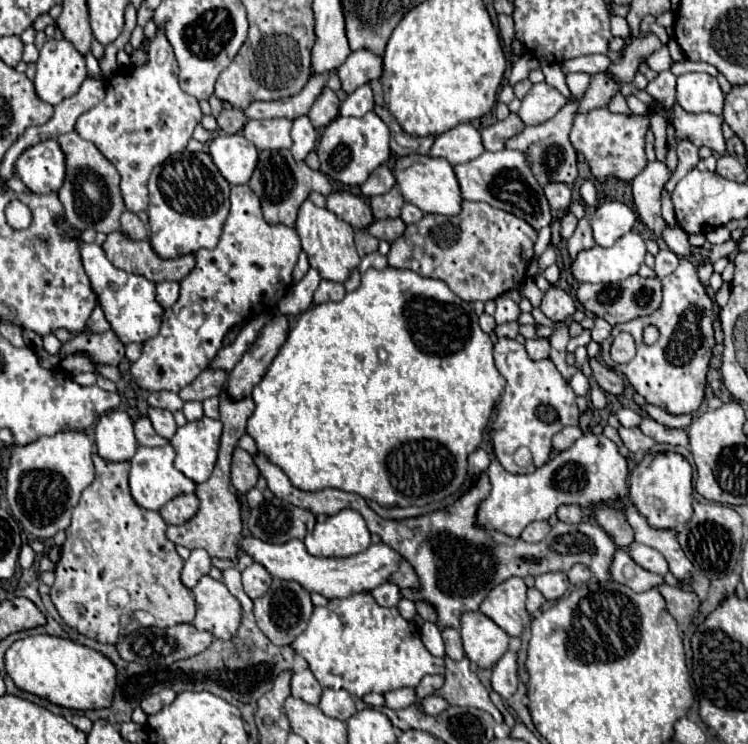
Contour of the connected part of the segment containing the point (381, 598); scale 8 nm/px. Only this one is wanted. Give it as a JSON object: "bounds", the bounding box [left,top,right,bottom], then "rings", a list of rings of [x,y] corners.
{"bounds":[371,583,401,607],"rings":[[[383,583],[383,585],[375,587],[371,591],[371,595],[373,595],[375,603],[381,605],[381,607],[395,607],[399,603],[399,599],[401,599],[399,587],[393,585],[393,583]]]}

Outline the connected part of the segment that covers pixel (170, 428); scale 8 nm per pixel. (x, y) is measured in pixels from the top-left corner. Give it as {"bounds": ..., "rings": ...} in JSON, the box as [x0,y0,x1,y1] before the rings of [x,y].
{"bounds":[149,409,177,441],"rings":[[[149,409],[149,419],[153,423],[153,429],[165,437],[167,441],[173,439],[173,435],[177,433],[177,423],[173,419],[173,415],[165,409]]]}

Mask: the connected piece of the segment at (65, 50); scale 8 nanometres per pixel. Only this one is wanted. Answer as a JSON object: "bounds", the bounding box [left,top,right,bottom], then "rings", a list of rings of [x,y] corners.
{"bounds":[35,39,87,105],"rings":[[[47,39],[37,59],[35,91],[45,103],[57,105],[73,97],[87,77],[85,57],[67,39]]]}

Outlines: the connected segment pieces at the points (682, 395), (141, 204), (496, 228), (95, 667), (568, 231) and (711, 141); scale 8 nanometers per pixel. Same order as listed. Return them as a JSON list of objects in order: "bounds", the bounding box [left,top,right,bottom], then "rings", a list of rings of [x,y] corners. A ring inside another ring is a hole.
[{"bounds":[601,257,717,413],"rings":[[[679,257],[679,267],[671,275],[663,277],[661,309],[657,309],[653,317],[639,317],[637,321],[615,325],[611,337],[601,343],[603,363],[613,371],[621,371],[623,377],[635,387],[635,391],[647,399],[649,405],[665,407],[669,413],[695,413],[705,399],[705,381],[715,347],[715,317],[717,307],[699,281],[697,269],[691,261]],[[647,325],[659,329],[659,339],[653,345],[643,343],[643,329]],[[621,331],[631,333],[637,343],[637,355],[625,365],[617,365],[609,357],[613,335]]]},{"bounds":[75,27,201,213],"rings":[[[159,27],[151,47],[149,47],[149,61],[141,67],[127,67],[121,69],[113,75],[113,79],[109,79],[107,83],[107,97],[101,101],[101,105],[93,107],[89,113],[83,113],[77,119],[75,131],[87,139],[93,141],[95,147],[115,165],[115,169],[121,175],[121,195],[125,201],[127,211],[139,213],[139,211],[147,211],[147,181],[149,175],[153,171],[155,165],[159,165],[161,161],[165,161],[169,155],[181,153],[187,147],[187,141],[191,139],[191,133],[195,129],[195,125],[201,121],[201,109],[199,103],[193,95],[185,93],[179,87],[179,65],[175,59],[175,53],[165,37],[165,29]]]},{"bounds":[387,201,537,303],"rings":[[[463,201],[461,205],[461,213],[457,215],[433,215],[427,213],[423,215],[421,221],[413,223],[407,227],[405,235],[399,237],[397,241],[391,243],[391,251],[387,255],[389,265],[397,267],[397,269],[413,269],[415,273],[423,275],[423,277],[433,277],[433,279],[441,279],[449,285],[449,289],[461,297],[467,303],[473,301],[491,301],[497,299],[499,295],[513,291],[513,289],[521,289],[525,279],[527,279],[527,269],[529,263],[533,259],[533,245],[537,241],[537,231],[523,219],[495,209],[489,203],[475,203],[475,201]],[[419,233],[425,237],[425,243],[419,247],[413,247],[407,243],[407,237]]]},{"bounds":[5,635,117,709],"rings":[[[33,635],[15,641],[5,653],[5,667],[15,685],[27,693],[49,699],[67,709],[103,709],[113,703],[117,687],[115,665],[99,651],[71,639],[53,635]]]},{"bounds":[561,211,577,239],"rings":[[[565,211],[561,217],[561,237],[569,239],[577,227],[577,217],[571,211]]]},{"bounds":[655,101,725,153],"rings":[[[655,101],[655,109],[659,111],[673,127],[675,127],[675,139],[689,139],[693,145],[709,147],[715,153],[725,153],[725,139],[721,133],[723,119],[713,113],[685,113],[681,105],[675,101],[671,107],[665,107],[661,101]]]}]

